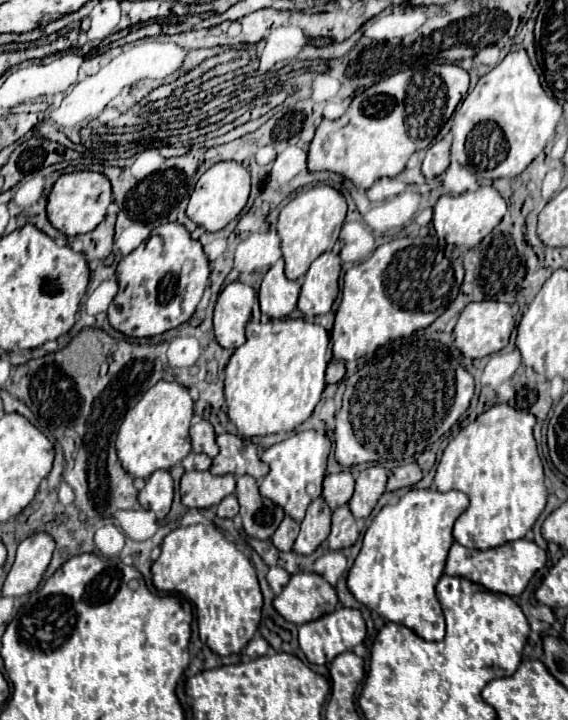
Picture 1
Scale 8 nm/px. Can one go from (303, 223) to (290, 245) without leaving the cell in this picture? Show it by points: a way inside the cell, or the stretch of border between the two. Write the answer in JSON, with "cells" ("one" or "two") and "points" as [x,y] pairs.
{"cells":"one","points":[[292,234]]}

